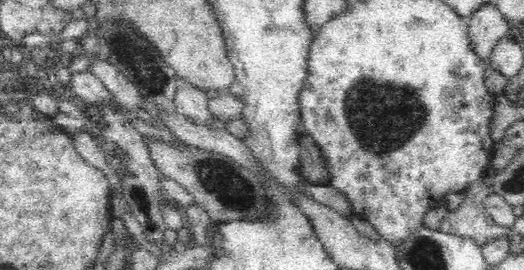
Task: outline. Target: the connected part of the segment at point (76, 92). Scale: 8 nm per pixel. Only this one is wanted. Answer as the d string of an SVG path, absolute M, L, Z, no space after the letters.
M91 71L71 72L69 82L72 99L80 104L95 104L95 102L111 102L113 94L107 90L100 78Z

